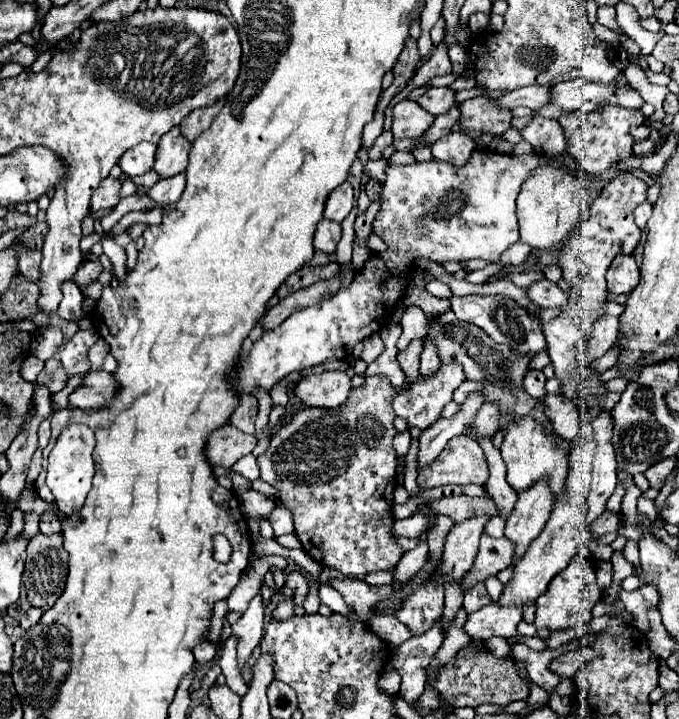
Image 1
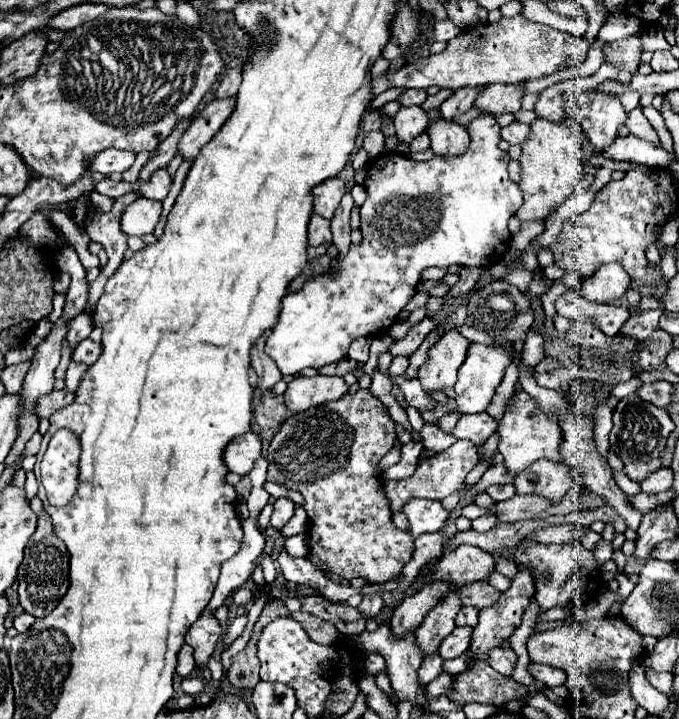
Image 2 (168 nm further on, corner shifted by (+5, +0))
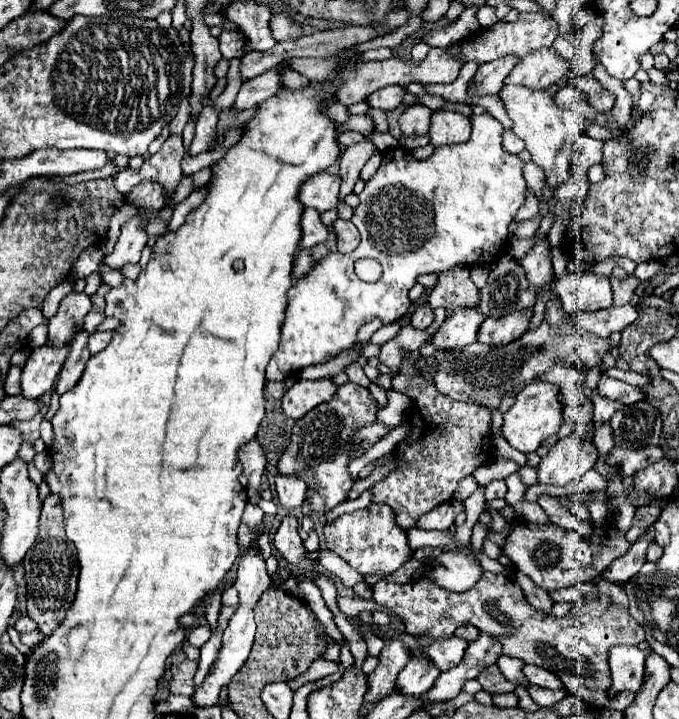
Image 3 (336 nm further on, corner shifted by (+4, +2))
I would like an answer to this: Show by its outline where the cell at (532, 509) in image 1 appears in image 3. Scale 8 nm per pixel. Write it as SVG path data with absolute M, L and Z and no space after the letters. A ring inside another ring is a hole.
M569 435L559 439L537 467L537 483L565 487L571 481L583 477L597 461L597 449L593 443L583 443L581 437Z

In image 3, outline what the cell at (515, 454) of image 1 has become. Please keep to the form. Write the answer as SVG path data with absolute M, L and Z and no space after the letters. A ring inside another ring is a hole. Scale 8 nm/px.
M533 381L531 387L525 387L523 391L517 393L515 405L507 413L503 413L501 435L517 451L531 453L531 451L537 451L537 447L543 441L557 435L561 425L563 425L563 413L561 413L561 403L555 395L555 387L545 381Z

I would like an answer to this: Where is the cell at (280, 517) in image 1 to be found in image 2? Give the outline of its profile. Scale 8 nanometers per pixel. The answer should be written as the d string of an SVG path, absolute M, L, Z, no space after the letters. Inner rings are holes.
M280 497L280 499L274 503L274 513L272 513L272 517L270 517L270 523L272 523L272 527L282 529L292 515L294 515L294 503L292 503L288 497Z

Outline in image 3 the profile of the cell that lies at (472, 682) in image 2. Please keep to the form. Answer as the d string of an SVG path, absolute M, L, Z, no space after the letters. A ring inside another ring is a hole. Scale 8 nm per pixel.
M489 665L485 667L479 675L477 675L477 681L481 683L483 691L487 691L489 695L495 695L495 693L509 693L509 691L515 691L515 685L511 681L507 681L499 667L497 665Z

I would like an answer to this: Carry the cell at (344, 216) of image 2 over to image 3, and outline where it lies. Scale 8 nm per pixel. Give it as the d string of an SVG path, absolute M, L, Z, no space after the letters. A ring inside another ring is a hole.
M365 139L365 141L357 143L357 145L347 147L347 151L341 155L341 159L339 159L341 179L343 179L341 193L339 193L341 201L345 201L345 197L353 191L353 185L359 179L359 171L363 169L363 165L367 163L367 159L371 155L375 155L375 153L379 153L379 149L369 139Z

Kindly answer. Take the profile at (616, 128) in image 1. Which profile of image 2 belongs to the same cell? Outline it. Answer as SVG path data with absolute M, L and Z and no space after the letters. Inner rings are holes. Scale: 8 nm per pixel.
M582 93L568 101L566 111L570 117L582 123L586 137L592 141L596 151L606 149L616 139L616 129L626 121L626 111L616 97L606 93Z

